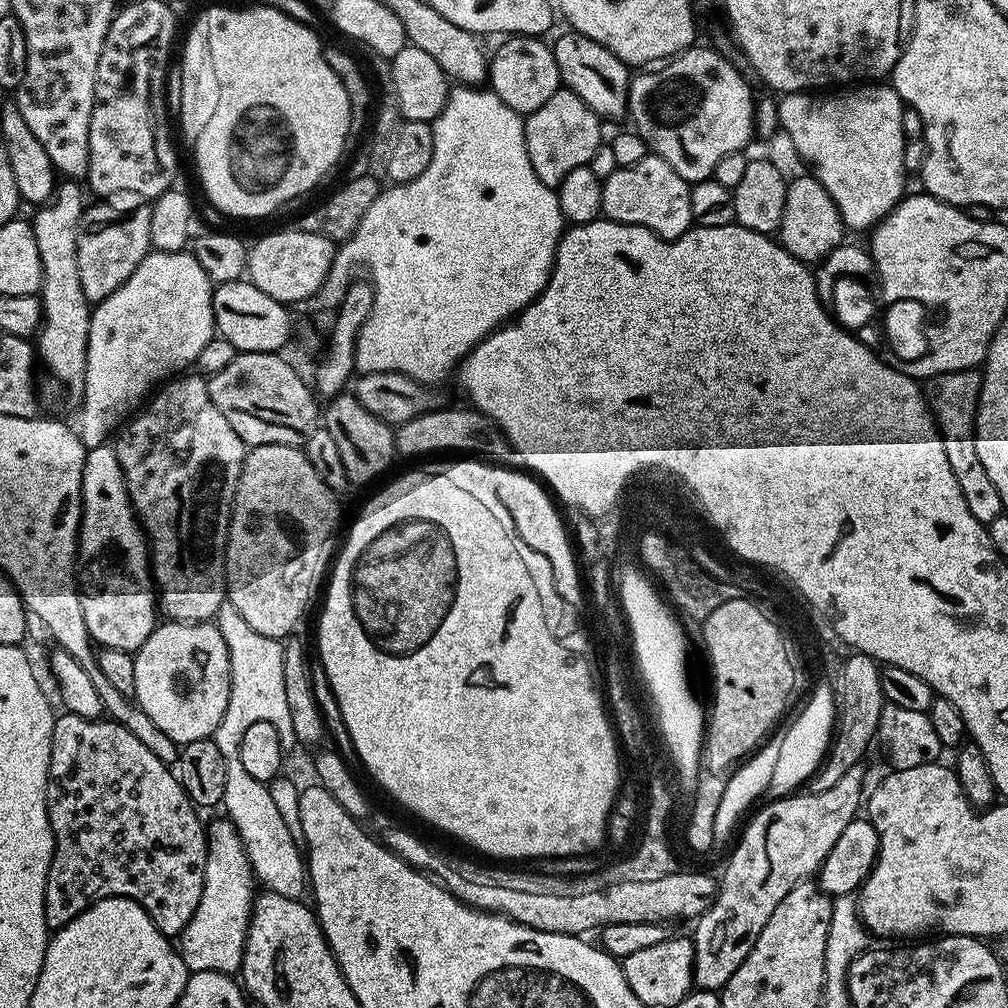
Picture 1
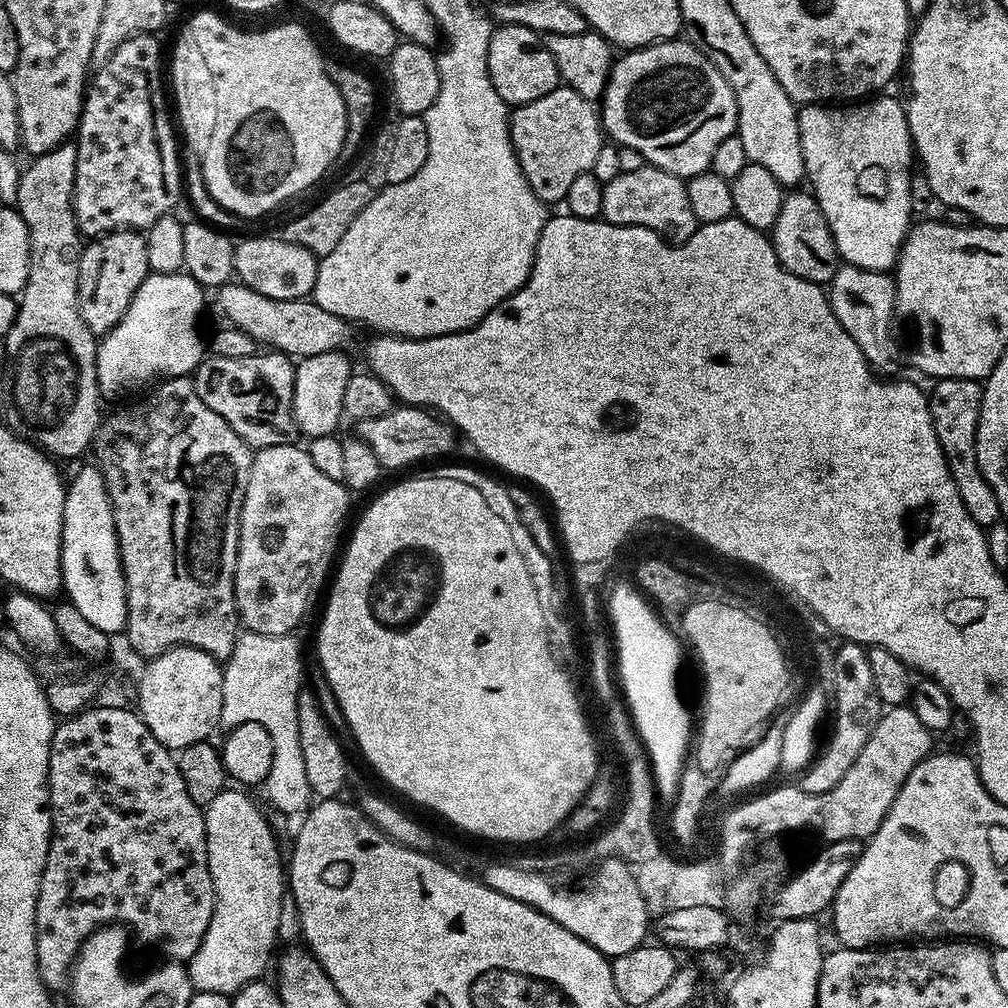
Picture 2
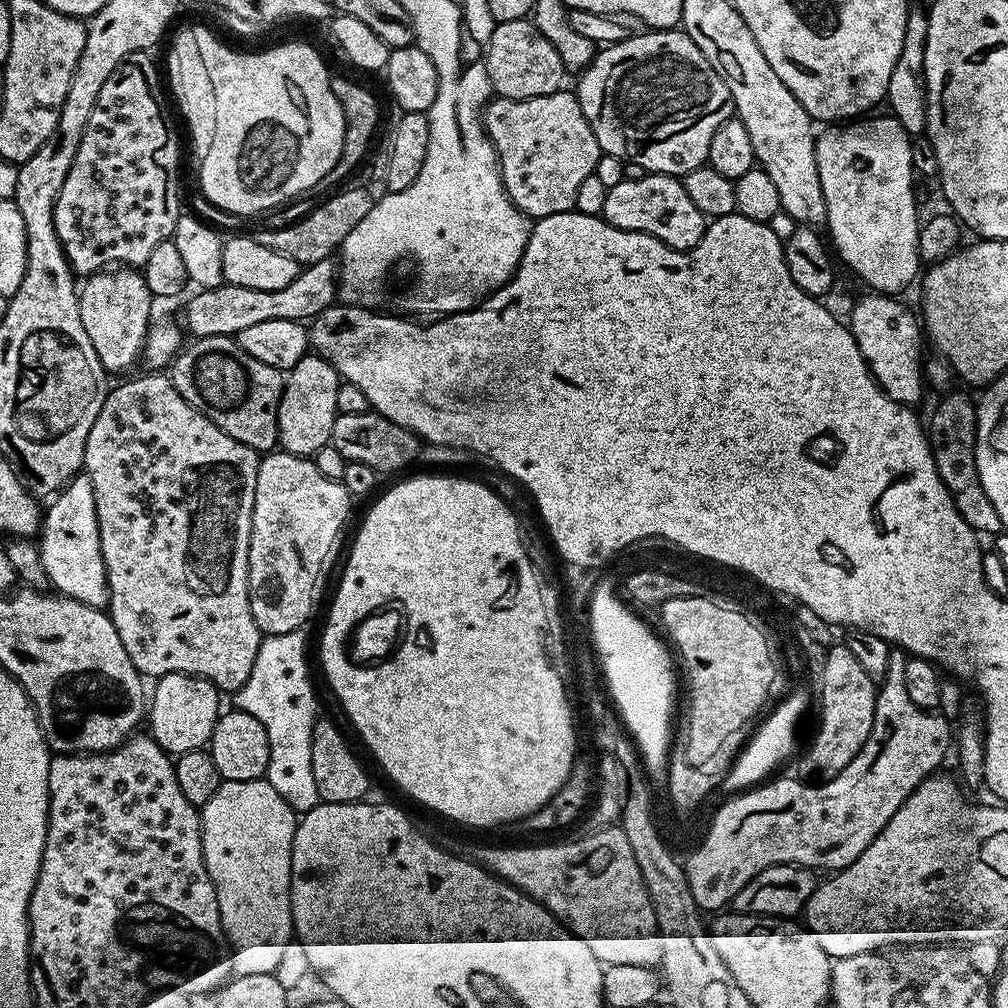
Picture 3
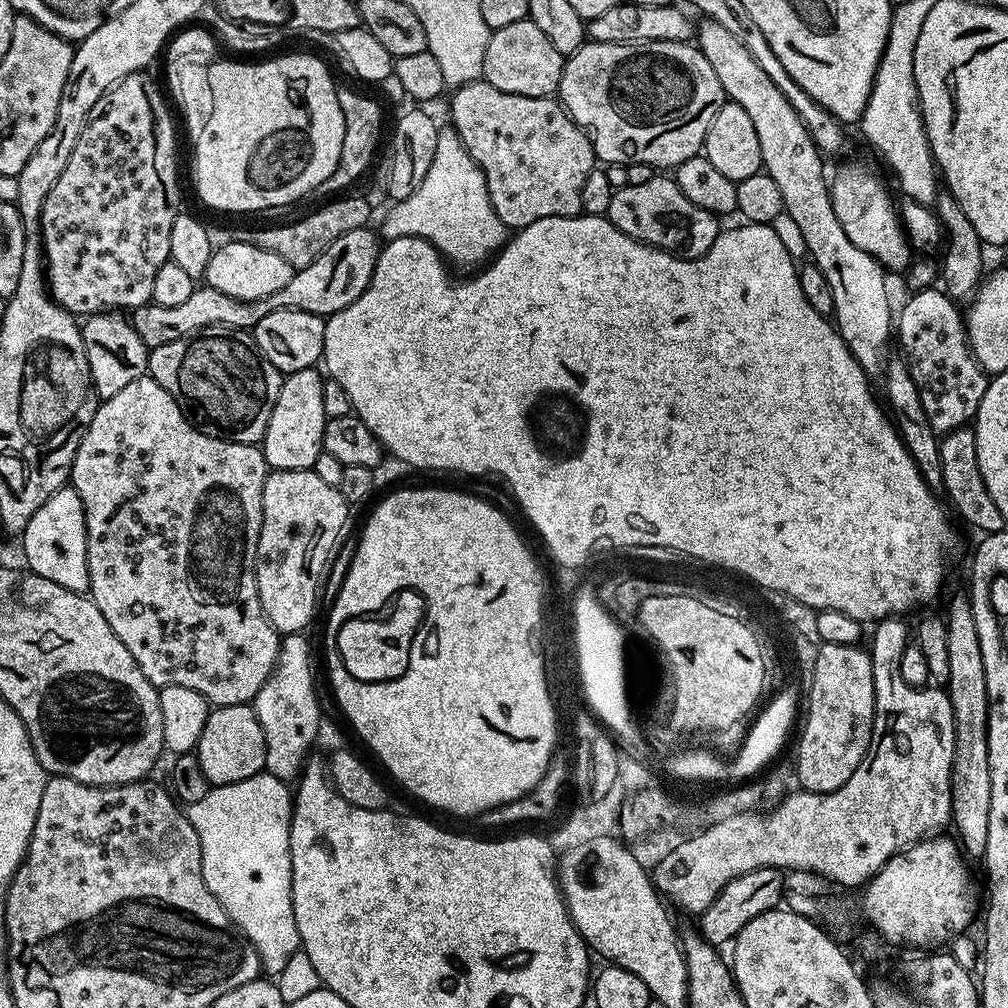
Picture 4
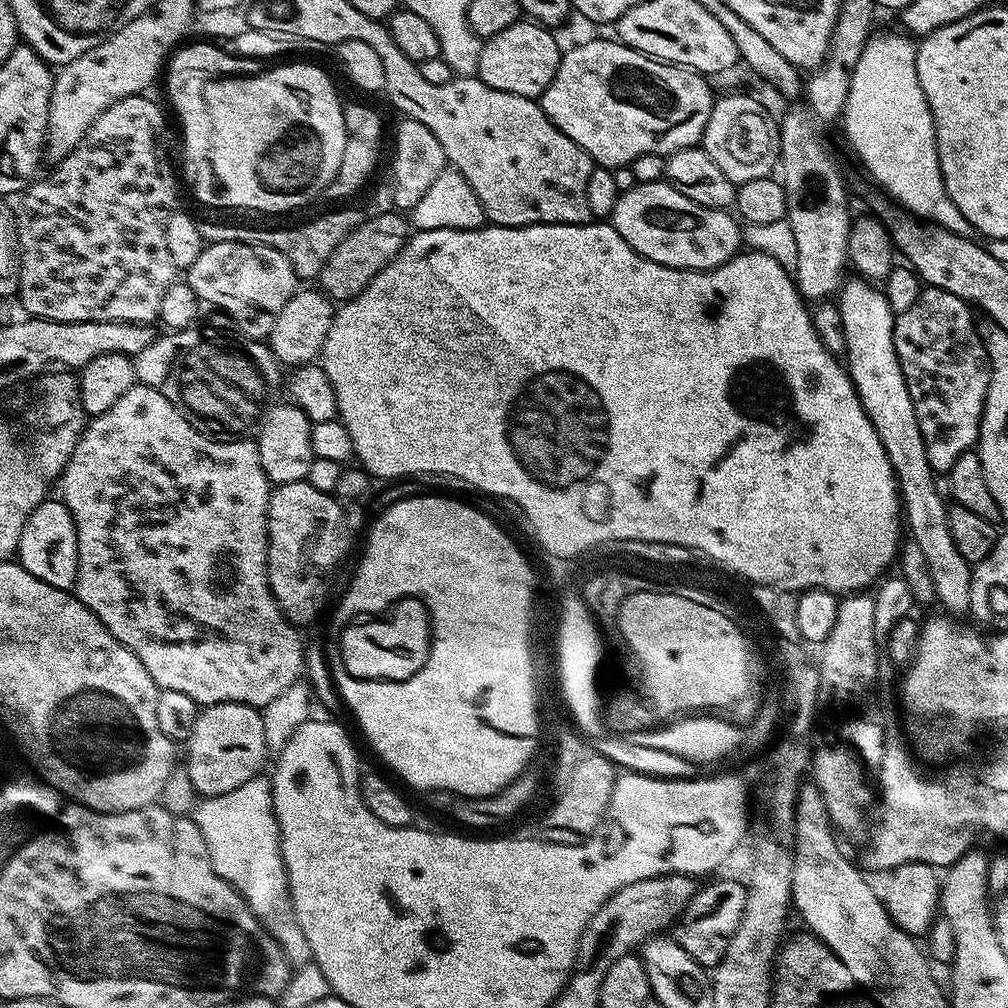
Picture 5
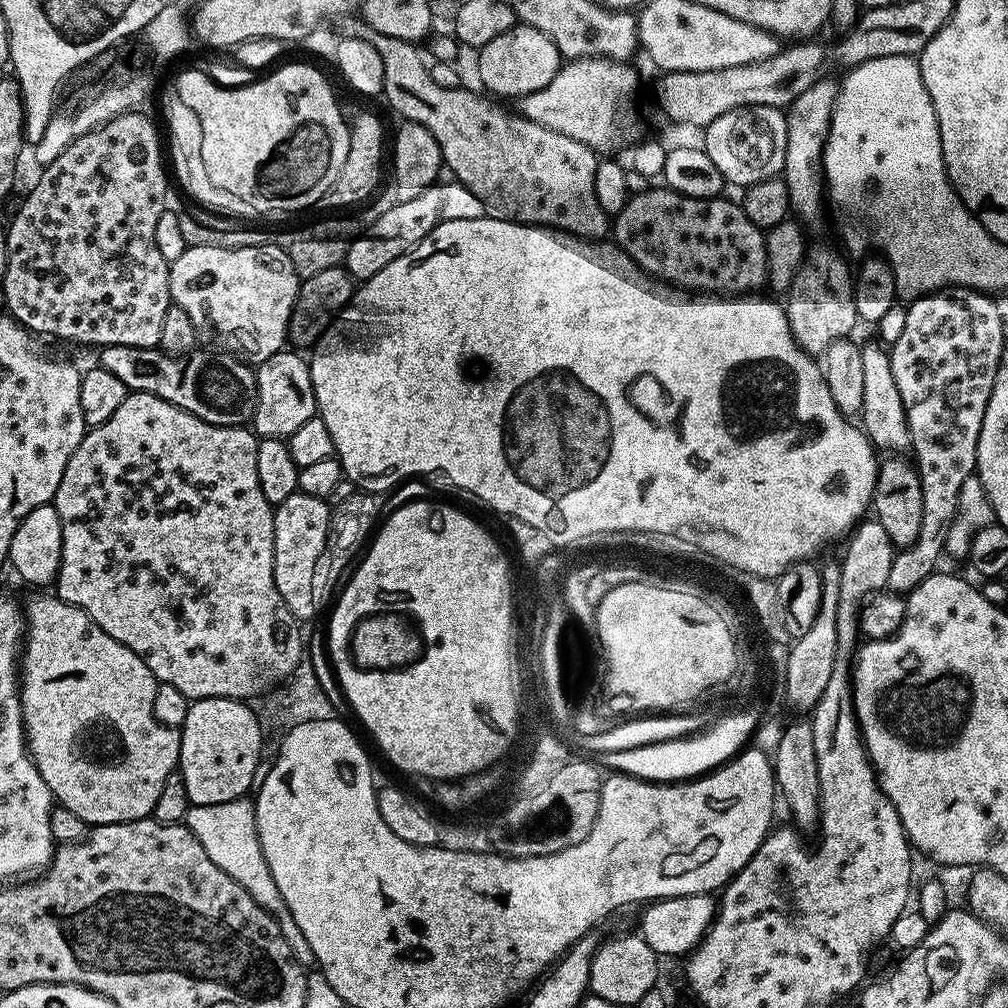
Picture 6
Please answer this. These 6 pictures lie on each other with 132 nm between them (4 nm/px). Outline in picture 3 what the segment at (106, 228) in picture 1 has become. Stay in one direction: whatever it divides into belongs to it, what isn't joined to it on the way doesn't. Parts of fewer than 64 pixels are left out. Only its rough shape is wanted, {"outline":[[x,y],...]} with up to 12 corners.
{"outline":[[112,266],[78,292],[105,372],[141,359],[154,297],[143,271]]}

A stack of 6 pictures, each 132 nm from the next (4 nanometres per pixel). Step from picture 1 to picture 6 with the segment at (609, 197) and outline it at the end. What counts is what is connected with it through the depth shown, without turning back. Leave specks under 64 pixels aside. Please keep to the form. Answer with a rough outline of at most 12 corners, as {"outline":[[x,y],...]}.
{"outline":[[632,196],[615,243],[657,281],[752,294],[765,233],[725,198]]}

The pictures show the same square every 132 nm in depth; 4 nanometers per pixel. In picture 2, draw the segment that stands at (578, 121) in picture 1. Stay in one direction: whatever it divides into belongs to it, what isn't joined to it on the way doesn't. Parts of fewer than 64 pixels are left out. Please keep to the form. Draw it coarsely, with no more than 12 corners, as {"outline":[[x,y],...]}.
{"outline":[[567,86],[513,107],[530,190],[549,206],[606,142],[597,105]]}

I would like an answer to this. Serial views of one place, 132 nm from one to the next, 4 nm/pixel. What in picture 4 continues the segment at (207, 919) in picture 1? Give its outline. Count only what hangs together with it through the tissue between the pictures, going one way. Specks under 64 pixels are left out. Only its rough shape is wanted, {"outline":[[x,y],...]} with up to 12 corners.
{"outline":[[267,771],[186,811],[202,878],[278,974],[301,951],[293,793]]}

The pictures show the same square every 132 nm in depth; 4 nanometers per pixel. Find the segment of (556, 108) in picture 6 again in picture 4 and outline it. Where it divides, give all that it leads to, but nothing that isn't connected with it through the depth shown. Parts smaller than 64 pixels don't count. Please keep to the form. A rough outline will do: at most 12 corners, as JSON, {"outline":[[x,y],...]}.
{"outline":[[686,40],[585,42],[558,99],[605,165],[675,170],[726,103]]}

